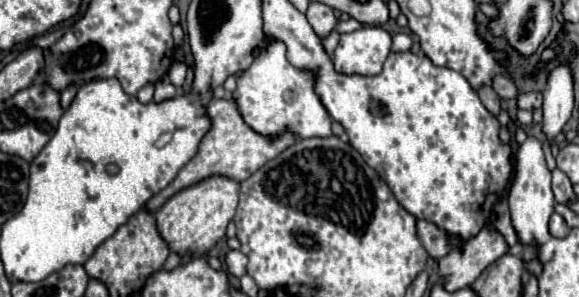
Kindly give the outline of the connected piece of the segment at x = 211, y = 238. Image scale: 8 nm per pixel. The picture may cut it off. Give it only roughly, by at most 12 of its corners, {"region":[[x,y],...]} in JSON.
{"region":[[211,175],[157,213],[171,251],[203,255],[235,217],[239,183]]}

